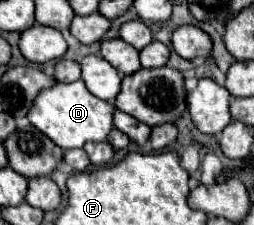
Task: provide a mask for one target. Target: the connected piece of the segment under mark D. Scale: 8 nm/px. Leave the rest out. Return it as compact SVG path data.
M75 80L71 84L55 84L39 92L39 98L35 98L31 112L27 112L27 118L35 128L39 128L39 132L43 132L63 150L69 150L69 148L83 148L85 142L105 140L113 128L113 110L115 106L97 100L97 96L93 96L85 88L83 80Z

